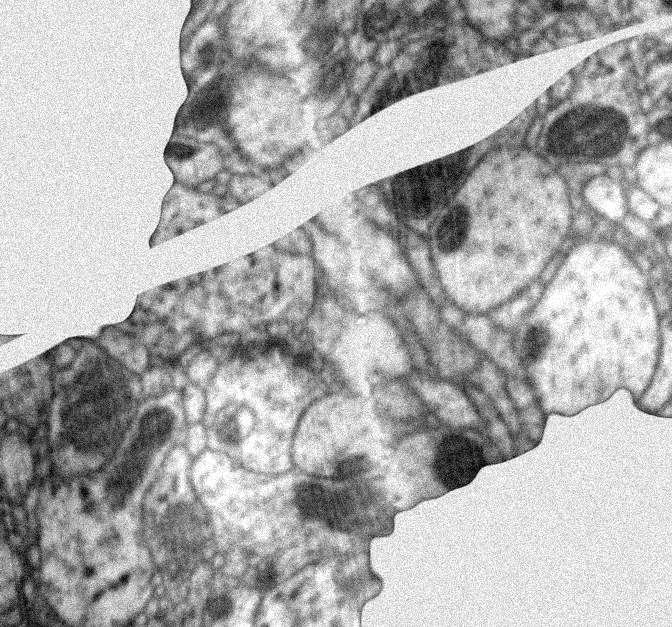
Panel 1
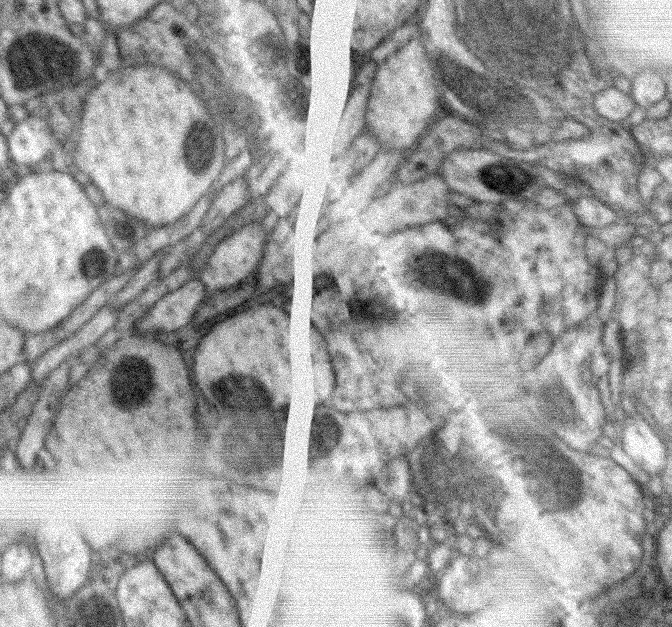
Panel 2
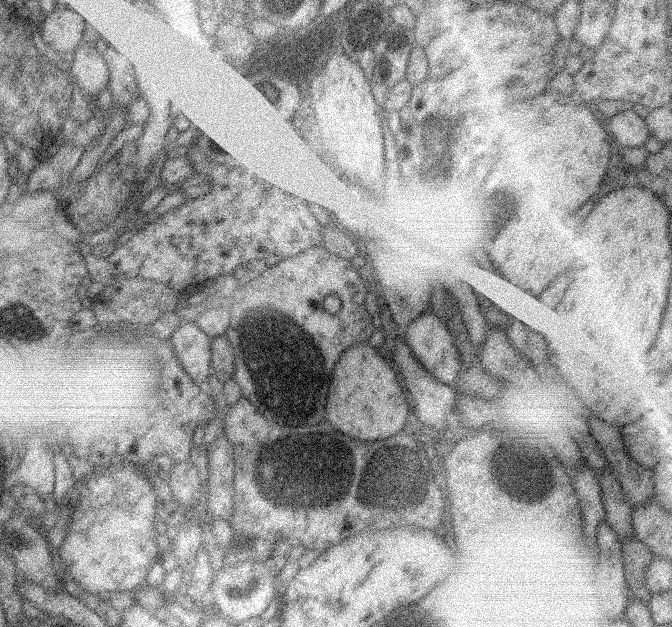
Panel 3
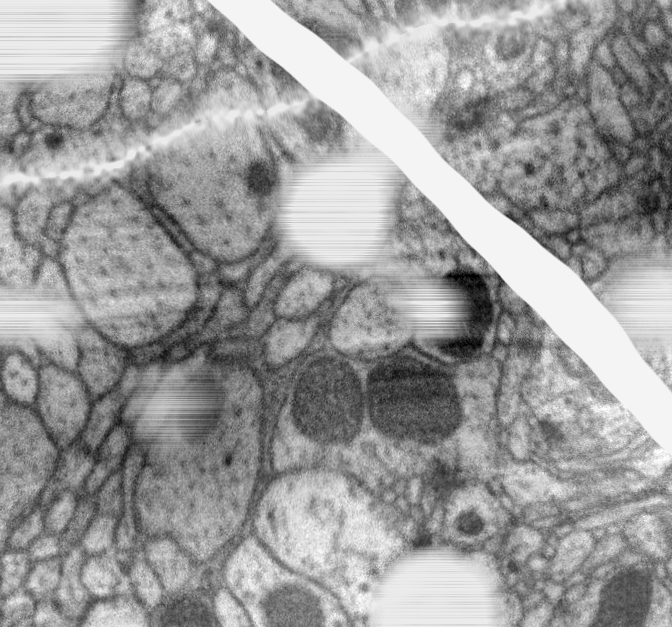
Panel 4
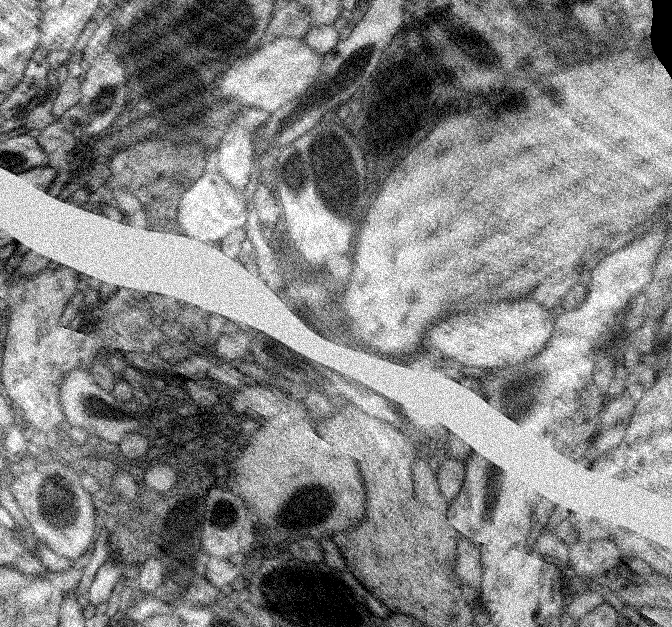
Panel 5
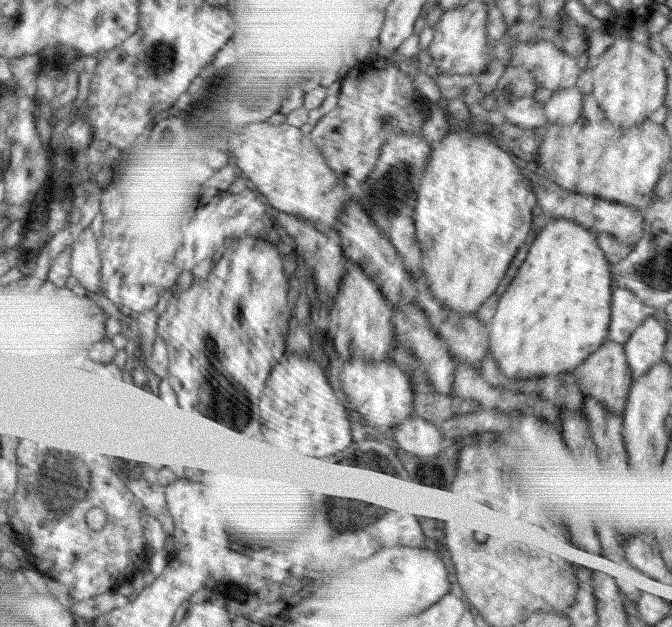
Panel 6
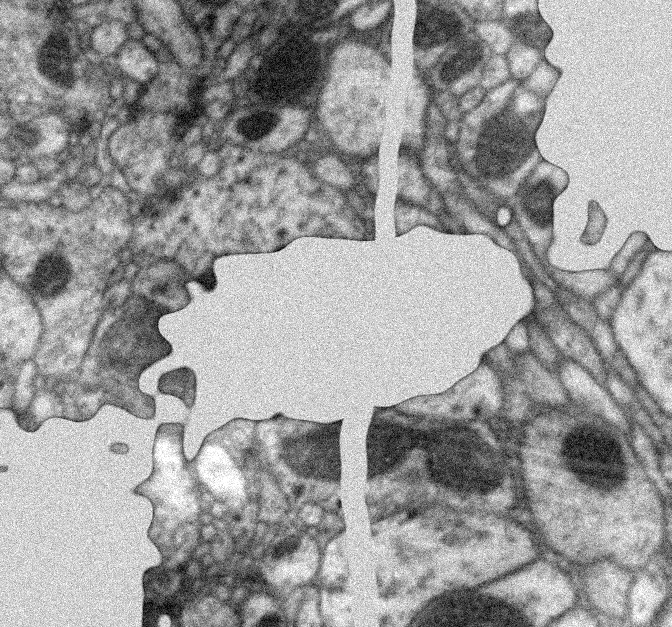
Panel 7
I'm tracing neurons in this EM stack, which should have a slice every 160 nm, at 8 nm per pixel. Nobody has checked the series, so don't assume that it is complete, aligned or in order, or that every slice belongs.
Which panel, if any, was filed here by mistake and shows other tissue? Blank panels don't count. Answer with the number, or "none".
5

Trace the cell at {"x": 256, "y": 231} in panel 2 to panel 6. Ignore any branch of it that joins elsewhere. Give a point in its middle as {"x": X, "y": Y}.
{"x": 384, "y": 400}

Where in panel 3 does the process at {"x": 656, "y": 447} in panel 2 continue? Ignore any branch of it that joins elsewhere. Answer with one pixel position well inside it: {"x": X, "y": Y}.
{"x": 37, "y": 467}

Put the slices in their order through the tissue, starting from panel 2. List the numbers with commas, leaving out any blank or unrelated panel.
2, 1, 7, 3, 4, 6

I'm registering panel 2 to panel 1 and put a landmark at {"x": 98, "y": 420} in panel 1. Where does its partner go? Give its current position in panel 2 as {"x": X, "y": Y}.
{"x": 558, "y": 421}

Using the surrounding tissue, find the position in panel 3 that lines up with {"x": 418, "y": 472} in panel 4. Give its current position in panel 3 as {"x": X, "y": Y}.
{"x": 296, "y": 542}

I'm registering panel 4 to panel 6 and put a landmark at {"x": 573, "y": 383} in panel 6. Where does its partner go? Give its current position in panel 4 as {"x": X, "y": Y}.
{"x": 125, "y": 371}

